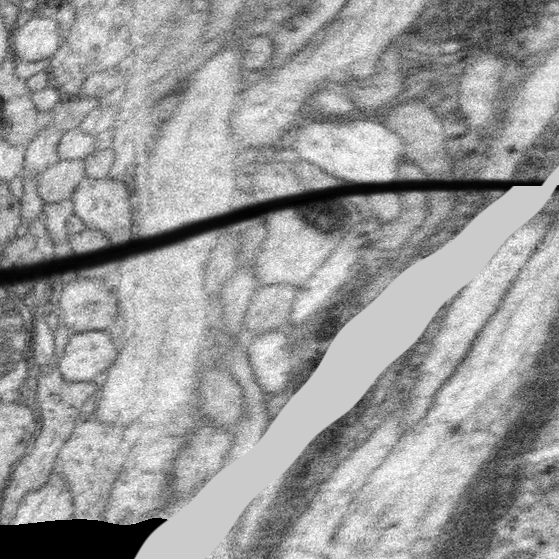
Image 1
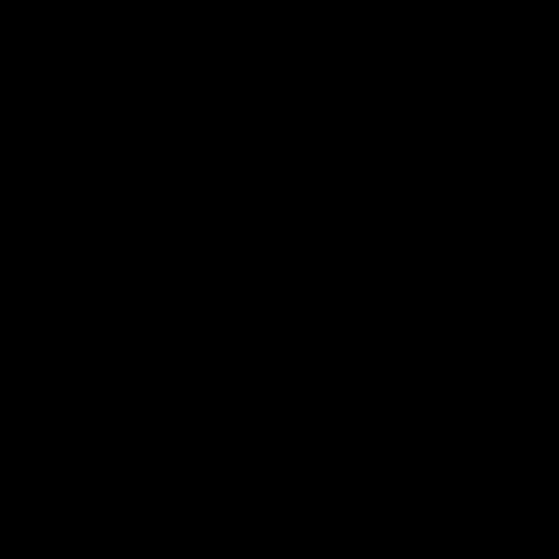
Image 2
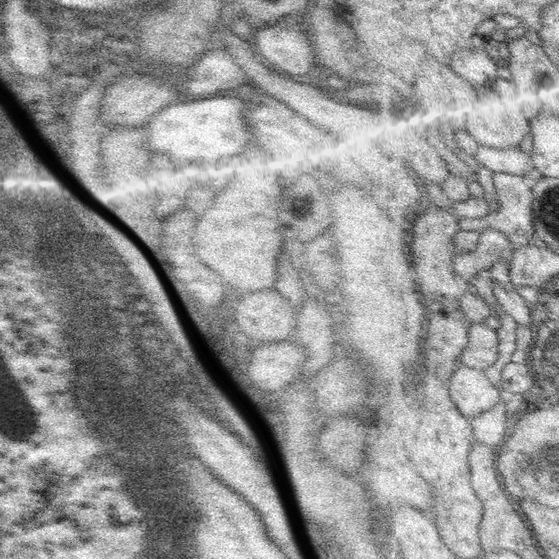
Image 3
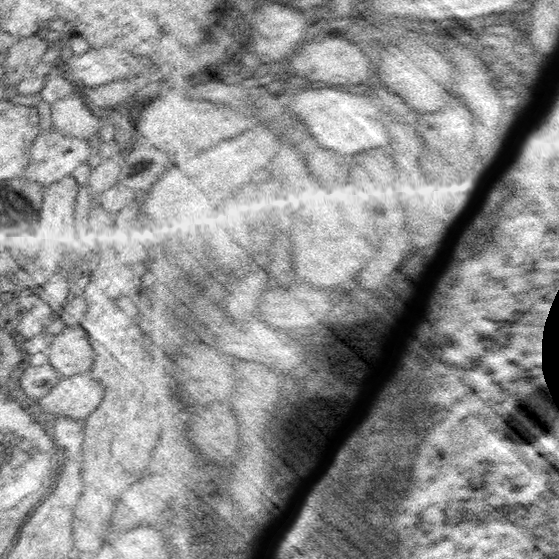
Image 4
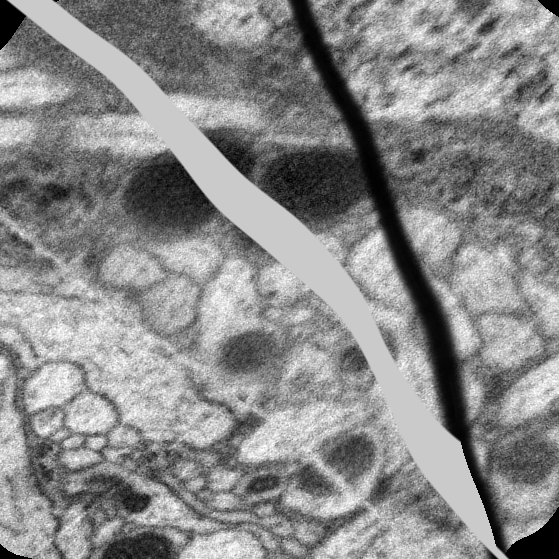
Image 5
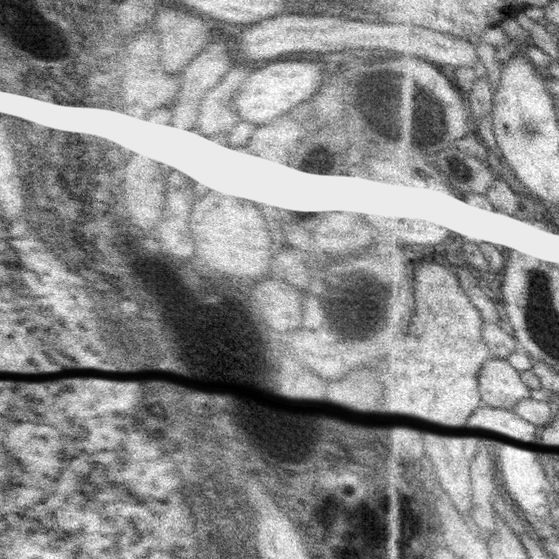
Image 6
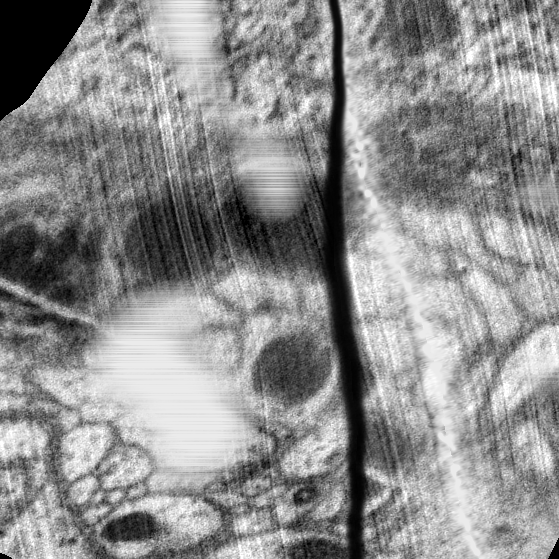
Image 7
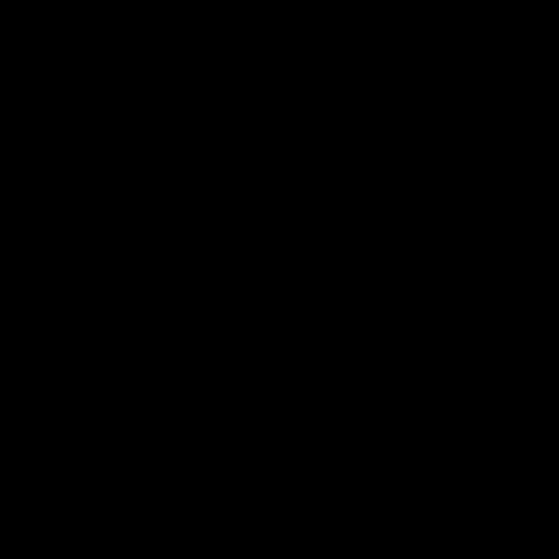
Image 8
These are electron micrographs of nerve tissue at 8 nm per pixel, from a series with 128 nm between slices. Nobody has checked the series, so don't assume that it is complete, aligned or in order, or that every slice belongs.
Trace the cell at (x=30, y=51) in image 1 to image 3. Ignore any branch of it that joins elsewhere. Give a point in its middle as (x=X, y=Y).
(x=474, y=65)

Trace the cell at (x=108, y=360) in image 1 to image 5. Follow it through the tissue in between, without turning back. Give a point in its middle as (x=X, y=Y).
(x=52, y=385)

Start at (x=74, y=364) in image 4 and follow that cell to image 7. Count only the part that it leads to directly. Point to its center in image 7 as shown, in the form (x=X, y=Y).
(x=124, y=467)

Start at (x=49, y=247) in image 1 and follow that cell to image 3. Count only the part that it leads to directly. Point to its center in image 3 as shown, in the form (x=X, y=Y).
(x=531, y=266)

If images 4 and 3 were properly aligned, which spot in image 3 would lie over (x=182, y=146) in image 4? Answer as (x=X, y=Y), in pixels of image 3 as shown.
(x=397, y=142)

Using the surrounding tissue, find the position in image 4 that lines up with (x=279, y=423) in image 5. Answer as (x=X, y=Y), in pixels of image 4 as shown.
(x=185, y=209)

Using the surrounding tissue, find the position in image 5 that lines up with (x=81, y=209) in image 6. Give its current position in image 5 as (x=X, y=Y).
(x=472, y=187)

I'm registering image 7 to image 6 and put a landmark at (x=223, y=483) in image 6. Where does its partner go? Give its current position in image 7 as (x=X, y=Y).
(x=131, y=151)

